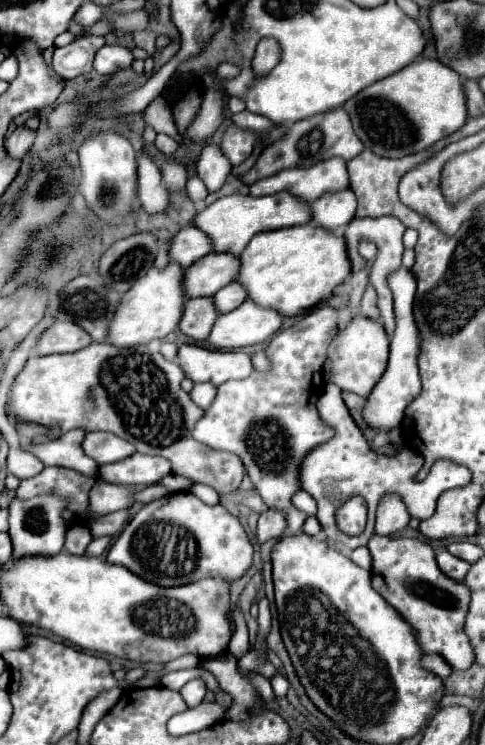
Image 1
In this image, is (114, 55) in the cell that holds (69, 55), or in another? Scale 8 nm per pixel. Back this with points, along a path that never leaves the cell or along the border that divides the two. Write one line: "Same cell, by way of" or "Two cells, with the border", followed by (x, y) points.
Two cells, with the border (93, 71), (93, 63), (96, 54), (98, 53), (98, 50), (100, 50), (100, 48), (102, 48), (102, 46), (105, 46), (107, 43)

